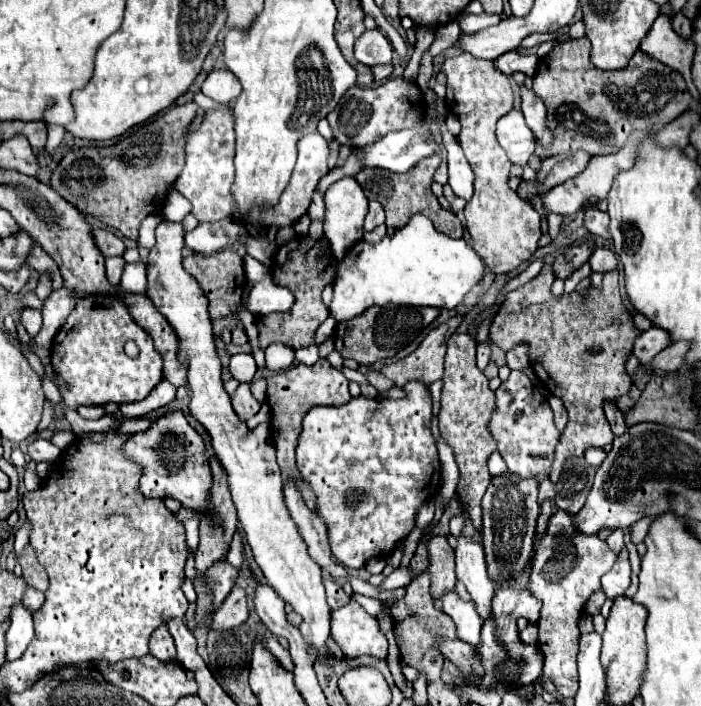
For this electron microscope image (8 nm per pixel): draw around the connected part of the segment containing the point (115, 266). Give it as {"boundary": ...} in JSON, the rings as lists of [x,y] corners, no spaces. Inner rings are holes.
{"boundary":[[[109,257],[109,259],[107,259],[107,279],[109,279],[111,285],[119,285],[123,267],[125,267],[123,257]]]}

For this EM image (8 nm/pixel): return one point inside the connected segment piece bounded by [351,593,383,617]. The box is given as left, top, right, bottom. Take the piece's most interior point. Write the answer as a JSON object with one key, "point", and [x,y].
{"point":[372,607]}

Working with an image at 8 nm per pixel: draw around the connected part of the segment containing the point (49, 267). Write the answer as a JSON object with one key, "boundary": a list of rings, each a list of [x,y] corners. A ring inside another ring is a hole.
{"boundary":[[[35,245],[35,249],[31,251],[29,259],[27,259],[29,267],[33,267],[39,275],[47,273],[51,279],[51,289],[59,289],[59,285],[63,285],[63,277],[59,277],[59,267],[55,265],[55,261],[51,261],[51,257],[39,247]]]}

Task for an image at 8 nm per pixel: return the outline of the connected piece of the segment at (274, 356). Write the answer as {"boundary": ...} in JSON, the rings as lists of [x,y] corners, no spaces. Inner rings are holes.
{"boundary":[[[280,343],[271,344],[264,353],[266,367],[277,372],[289,368],[295,359],[294,350]]]}

